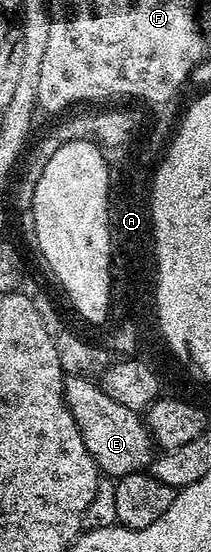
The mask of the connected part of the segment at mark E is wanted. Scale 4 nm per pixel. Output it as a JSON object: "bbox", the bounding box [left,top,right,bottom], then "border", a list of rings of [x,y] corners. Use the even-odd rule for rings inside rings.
{"bbox":[63,376,157,480],"border":[[[87,376],[68,377],[63,384],[63,399],[67,401],[85,446],[104,475],[118,480],[127,474],[138,473],[154,462],[157,447],[146,421],[136,411],[125,408],[125,404],[117,404],[98,381]]]}

